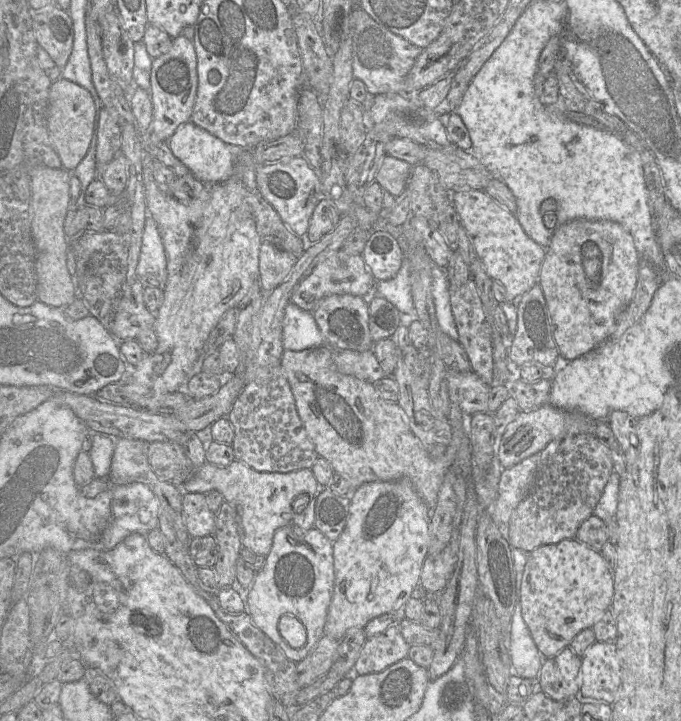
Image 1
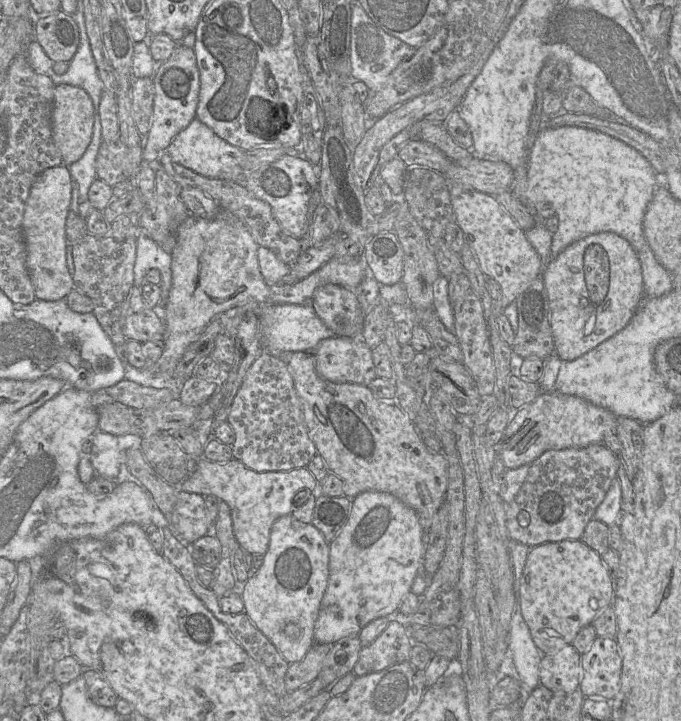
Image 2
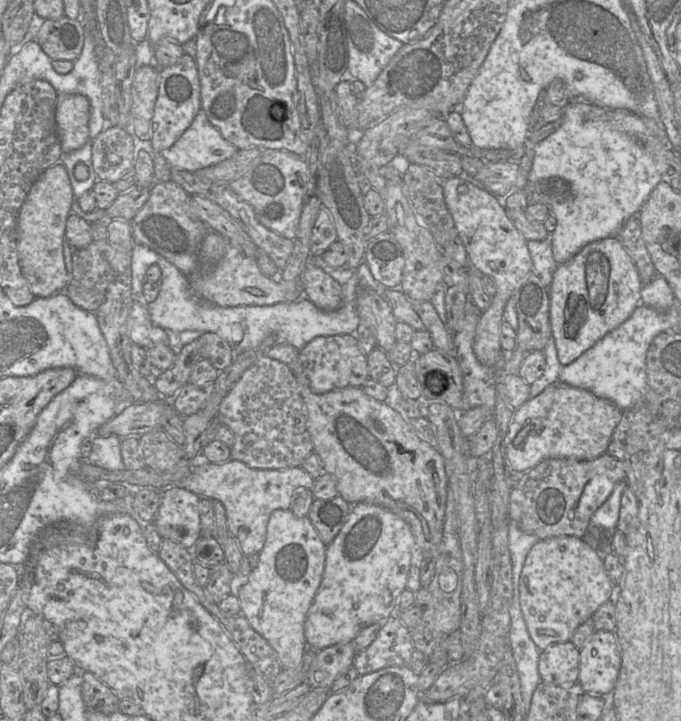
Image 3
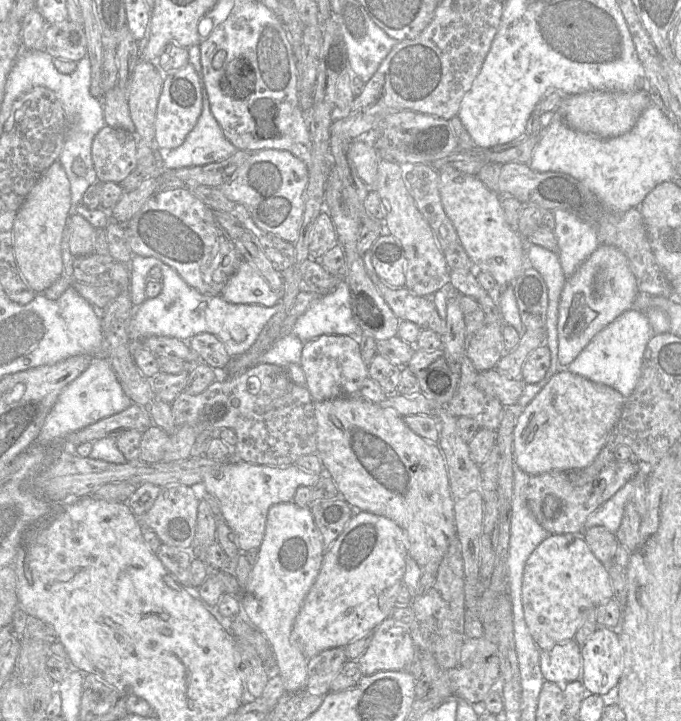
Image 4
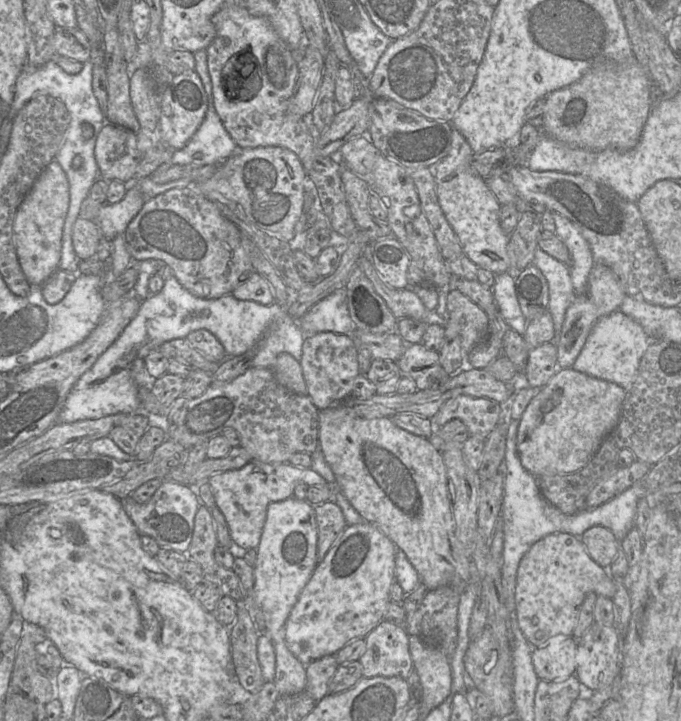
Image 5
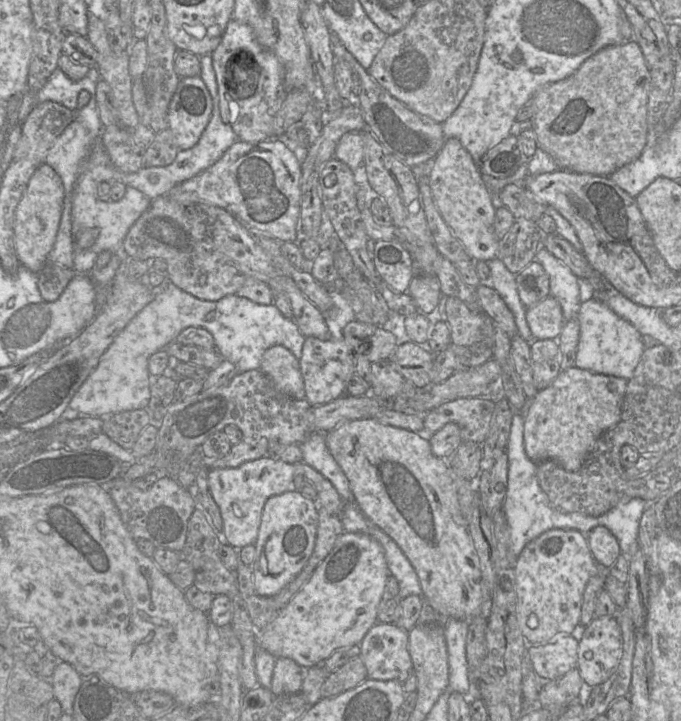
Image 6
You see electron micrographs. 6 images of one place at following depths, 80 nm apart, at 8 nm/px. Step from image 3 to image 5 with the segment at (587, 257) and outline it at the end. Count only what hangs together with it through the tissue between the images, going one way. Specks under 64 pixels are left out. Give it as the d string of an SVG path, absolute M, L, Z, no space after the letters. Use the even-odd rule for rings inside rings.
M594 263L589 273L586 292L576 295L566 311L557 345L558 368L572 368L596 322L601 317L619 310L625 296L617 275L608 266Z

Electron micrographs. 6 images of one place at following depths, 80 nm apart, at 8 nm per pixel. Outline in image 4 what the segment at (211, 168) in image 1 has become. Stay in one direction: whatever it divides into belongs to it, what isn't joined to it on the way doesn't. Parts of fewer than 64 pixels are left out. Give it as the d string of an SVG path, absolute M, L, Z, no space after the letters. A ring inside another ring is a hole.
M202 82L203 107L201 115L185 141L172 150L162 150L166 169L202 166L220 162L238 150L223 134L213 116L207 91Z

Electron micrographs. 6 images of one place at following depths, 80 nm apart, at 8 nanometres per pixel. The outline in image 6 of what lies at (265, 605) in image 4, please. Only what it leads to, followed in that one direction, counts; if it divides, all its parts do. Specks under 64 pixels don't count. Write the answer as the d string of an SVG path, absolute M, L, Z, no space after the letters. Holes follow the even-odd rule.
M288 490L266 501L255 543L253 582L258 595L270 597L280 592L303 569L316 541L319 506L299 491ZM276 658L271 683L272 693L278 696L300 692L305 670L290 658Z

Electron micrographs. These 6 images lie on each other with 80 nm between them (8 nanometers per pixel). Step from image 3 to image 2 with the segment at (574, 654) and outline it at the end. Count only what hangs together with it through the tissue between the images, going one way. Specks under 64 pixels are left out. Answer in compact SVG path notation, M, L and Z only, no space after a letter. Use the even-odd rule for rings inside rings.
M572 644L553 654L543 655L540 662L540 685L554 692L570 693L578 689L581 655Z

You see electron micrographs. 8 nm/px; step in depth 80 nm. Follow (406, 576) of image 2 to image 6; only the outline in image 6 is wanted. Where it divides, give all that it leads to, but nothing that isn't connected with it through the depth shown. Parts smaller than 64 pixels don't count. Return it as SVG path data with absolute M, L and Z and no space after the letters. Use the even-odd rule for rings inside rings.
M344 531L303 587L263 630L257 631L257 646L276 658L290 658L308 669L324 663L339 649L360 645L369 629L378 622L378 609L385 598L389 575L383 549L373 537Z

